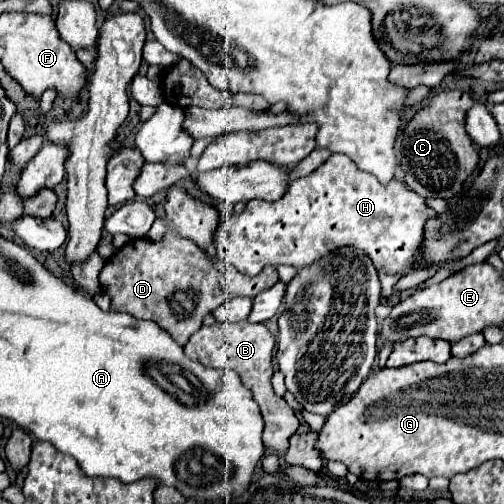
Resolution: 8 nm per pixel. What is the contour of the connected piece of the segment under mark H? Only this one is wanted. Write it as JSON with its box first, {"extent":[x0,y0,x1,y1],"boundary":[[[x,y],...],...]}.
{"extent":[216,154,436,276],"boundary":[[[332,154],[312,174],[292,180],[280,200],[252,200],[240,216],[232,216],[222,222],[218,228],[216,248],[218,258],[228,260],[232,266],[236,266],[242,274],[248,276],[260,274],[266,266],[280,264],[288,264],[296,270],[302,270],[312,262],[318,262],[328,254],[334,254],[336,250],[348,246],[364,250],[372,258],[376,270],[406,276],[414,270],[424,268],[424,264],[420,264],[420,260],[424,258],[424,226],[434,216],[436,212],[426,204],[426,198],[414,192],[412,188],[404,186],[404,182],[392,180],[388,186],[384,186],[374,174],[360,170],[346,154]]]}

